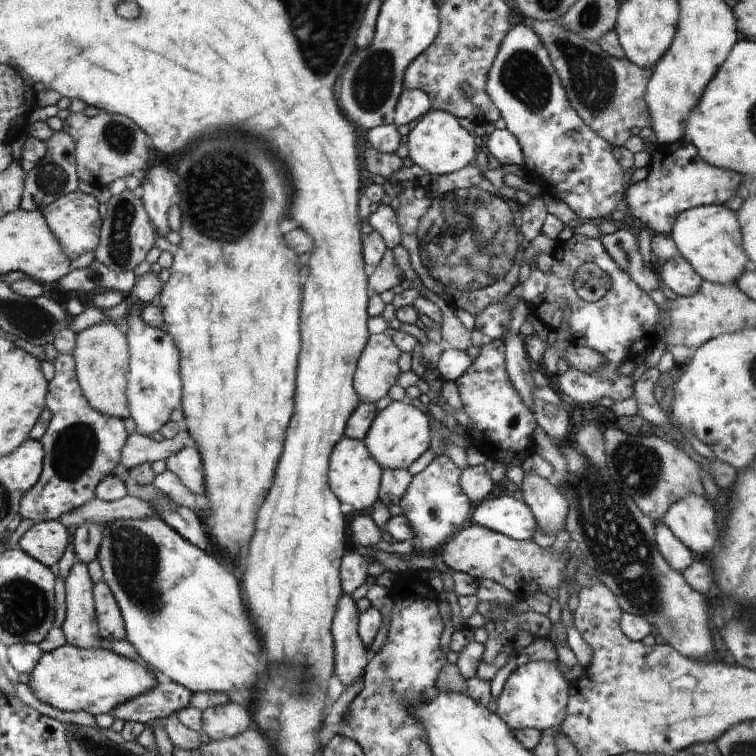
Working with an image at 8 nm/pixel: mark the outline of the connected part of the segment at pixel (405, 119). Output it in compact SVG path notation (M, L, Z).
M405 88L399 98L398 108L395 110L394 125L399 129L407 130L420 117L426 116L431 109L430 96L423 90Z

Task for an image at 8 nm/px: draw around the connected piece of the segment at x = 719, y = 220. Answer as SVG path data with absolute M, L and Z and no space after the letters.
M702 205L676 217L669 237L672 238L678 252L699 273L700 278L716 284L734 284L748 269L751 259L744 250L742 226L738 215L726 205Z

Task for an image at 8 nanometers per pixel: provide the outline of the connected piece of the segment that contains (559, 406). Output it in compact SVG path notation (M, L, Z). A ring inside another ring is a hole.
M549 385L537 387L534 392L532 410L538 422L538 428L542 428L556 446L562 447L568 432L569 411L566 409L560 397Z

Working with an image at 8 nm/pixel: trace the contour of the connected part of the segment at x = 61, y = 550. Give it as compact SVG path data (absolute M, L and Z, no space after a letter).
M57 520L36 523L23 535L20 544L28 554L50 567L63 560L73 540L73 530Z

